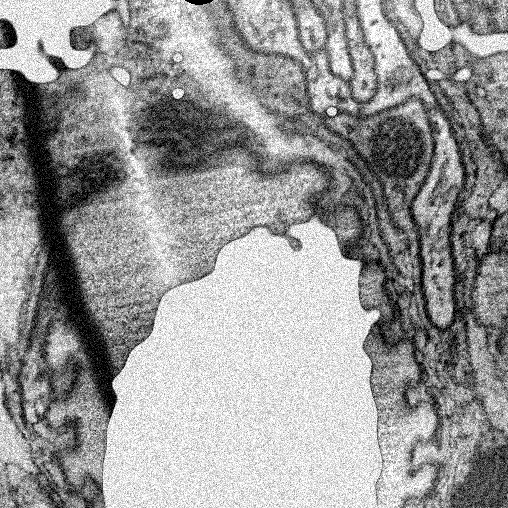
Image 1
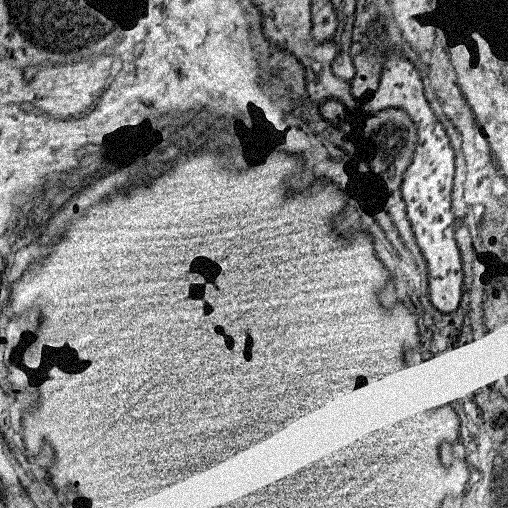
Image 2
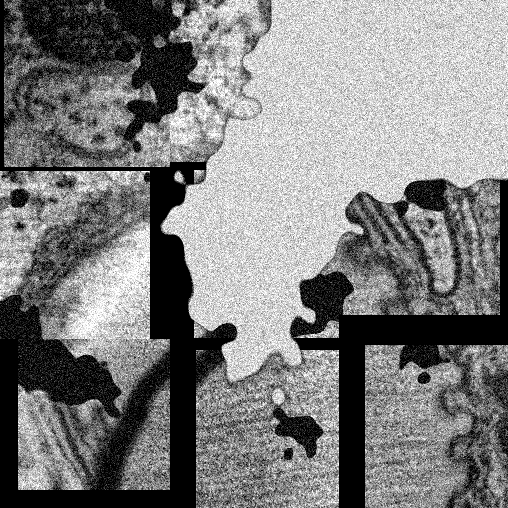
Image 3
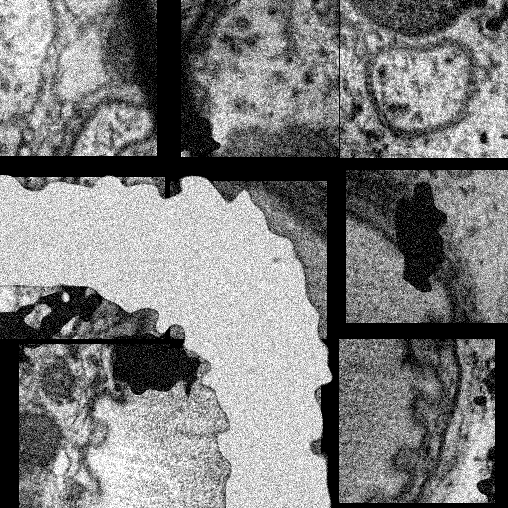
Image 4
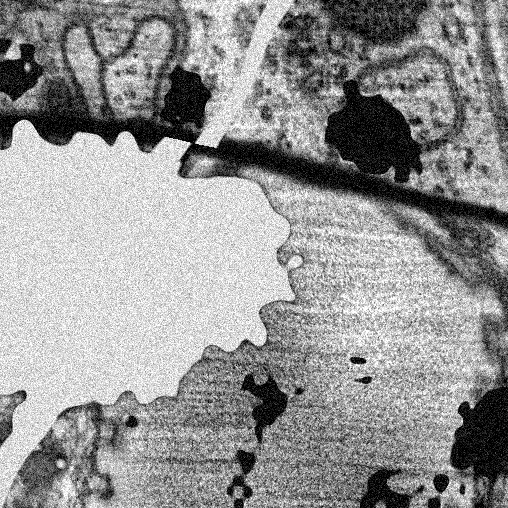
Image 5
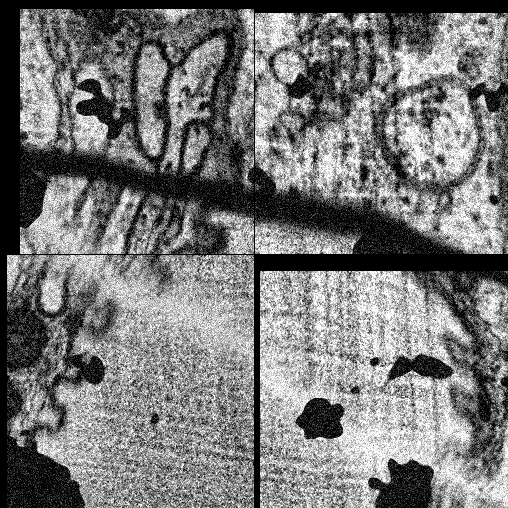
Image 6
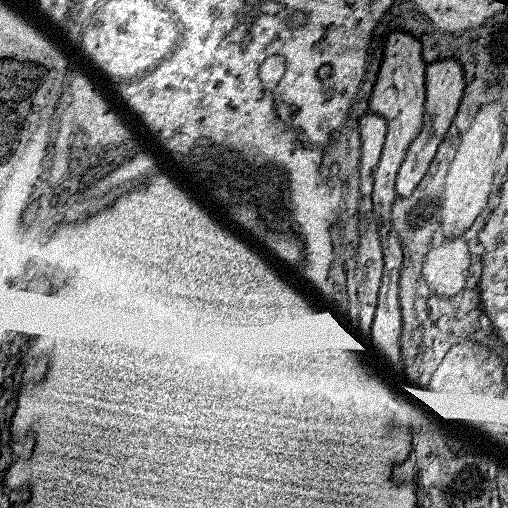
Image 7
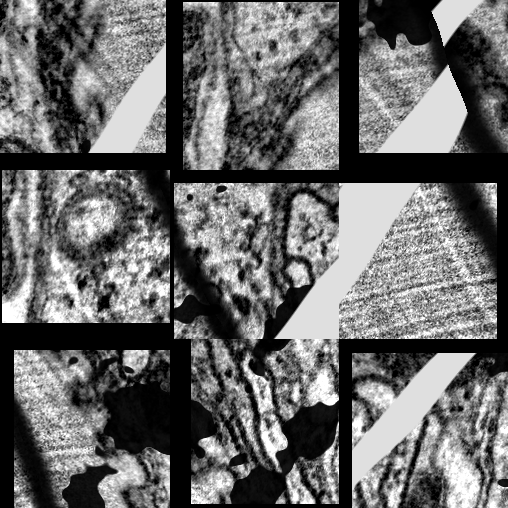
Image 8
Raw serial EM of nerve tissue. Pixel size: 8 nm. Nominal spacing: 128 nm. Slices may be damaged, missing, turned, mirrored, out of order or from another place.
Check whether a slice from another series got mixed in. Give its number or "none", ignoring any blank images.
none

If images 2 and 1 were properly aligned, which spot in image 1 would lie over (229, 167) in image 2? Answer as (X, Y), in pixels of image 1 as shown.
(209, 172)

